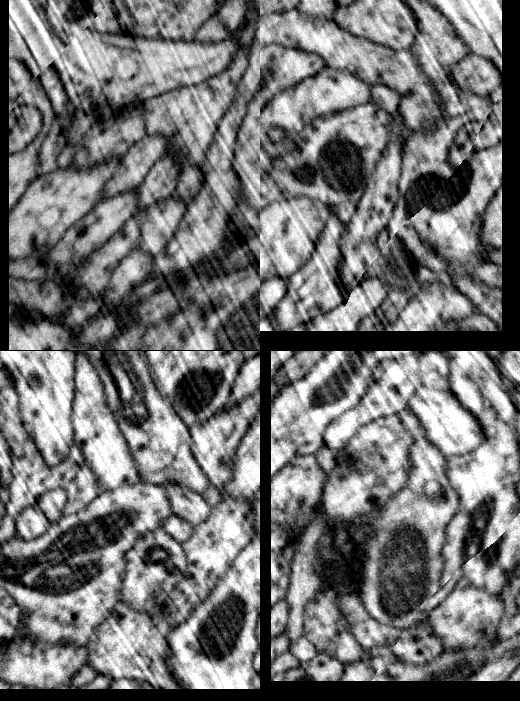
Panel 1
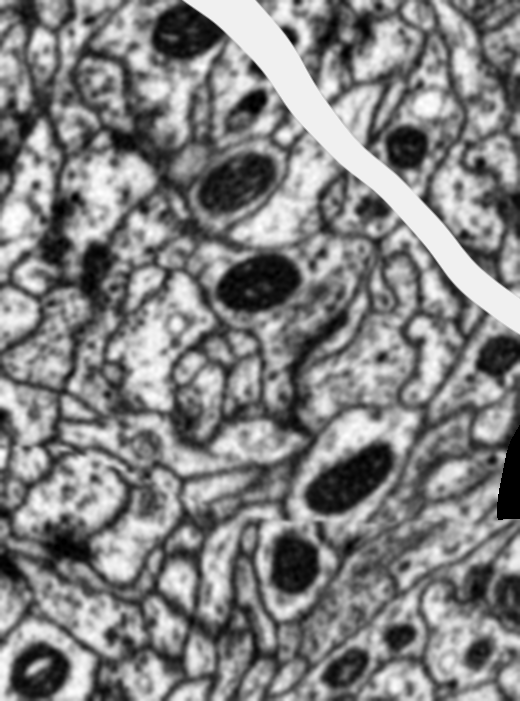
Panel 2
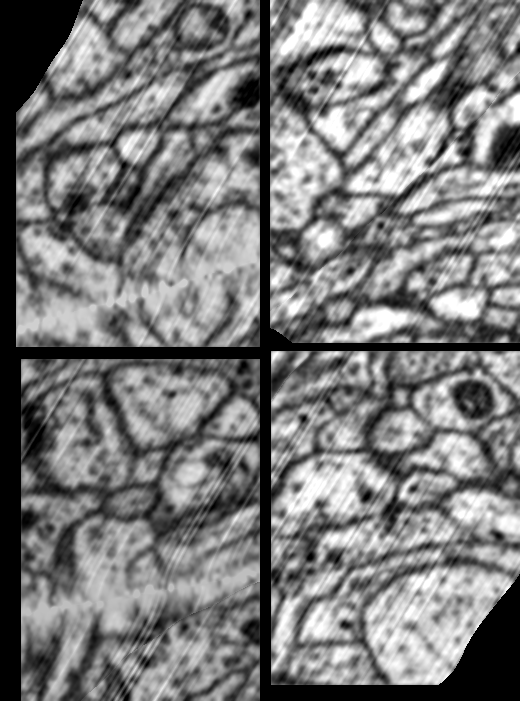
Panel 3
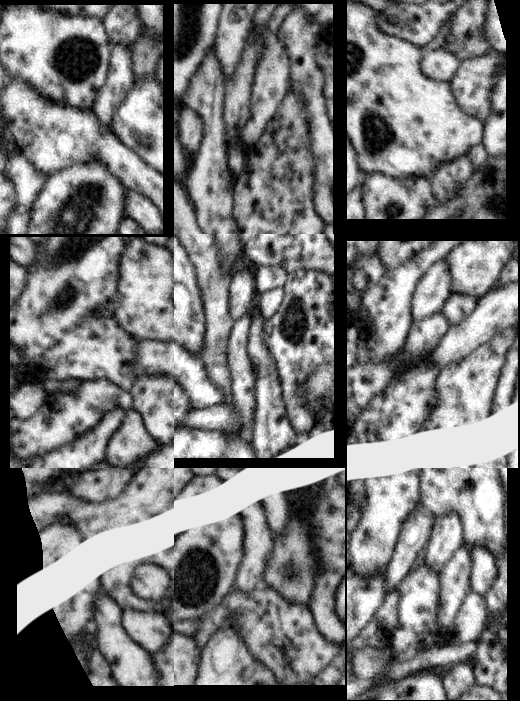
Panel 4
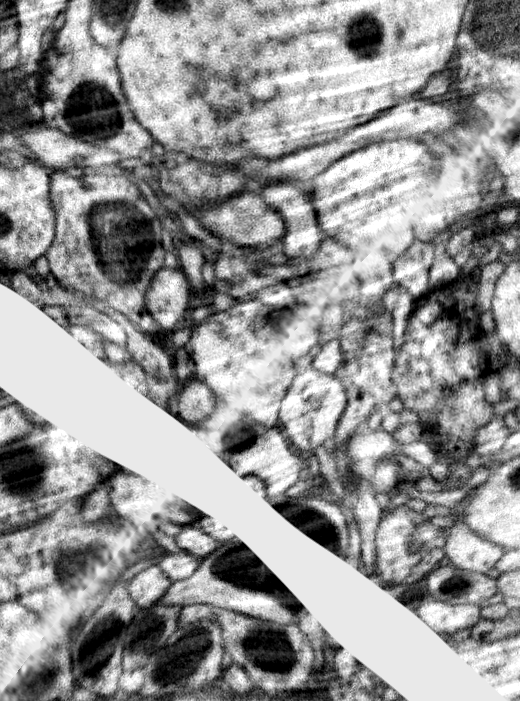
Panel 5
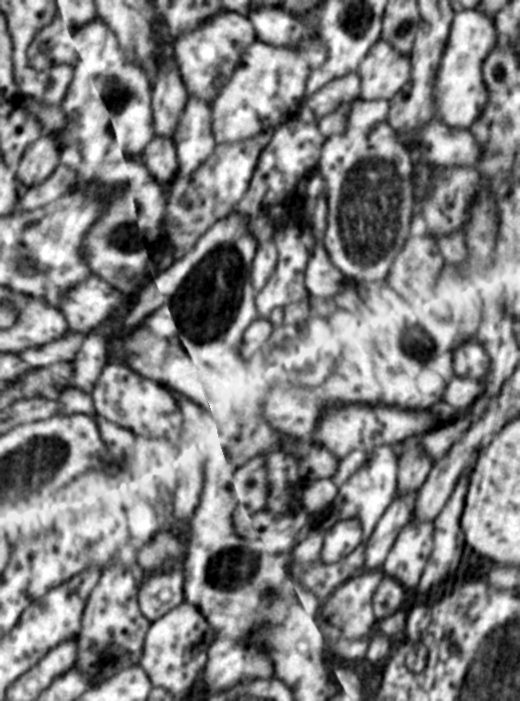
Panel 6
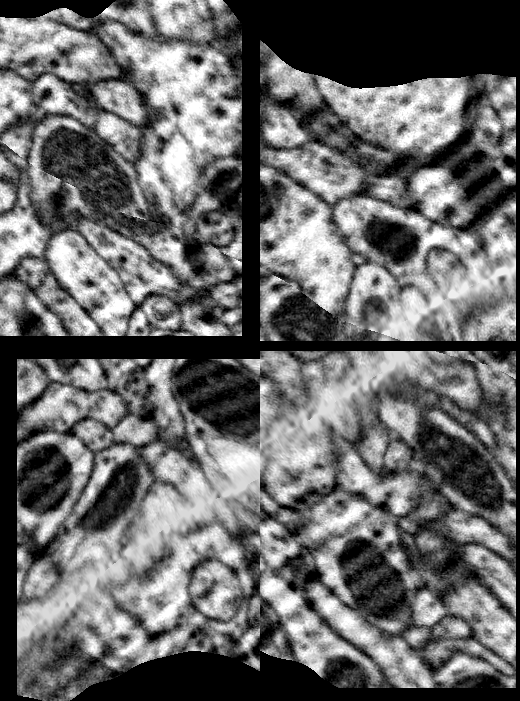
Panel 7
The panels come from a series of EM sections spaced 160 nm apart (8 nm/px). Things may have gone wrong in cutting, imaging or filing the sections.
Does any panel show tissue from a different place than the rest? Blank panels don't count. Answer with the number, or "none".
5

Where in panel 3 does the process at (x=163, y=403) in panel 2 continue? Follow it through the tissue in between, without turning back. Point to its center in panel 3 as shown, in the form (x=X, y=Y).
(x=184, y=307)

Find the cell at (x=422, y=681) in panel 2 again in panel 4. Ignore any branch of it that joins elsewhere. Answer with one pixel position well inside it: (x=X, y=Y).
(x=455, y=581)

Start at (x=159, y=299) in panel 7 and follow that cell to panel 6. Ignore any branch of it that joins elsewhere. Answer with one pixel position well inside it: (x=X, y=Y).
(x=266, y=261)

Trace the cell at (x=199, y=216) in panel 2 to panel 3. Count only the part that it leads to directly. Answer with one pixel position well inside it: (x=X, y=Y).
(x=103, y=548)

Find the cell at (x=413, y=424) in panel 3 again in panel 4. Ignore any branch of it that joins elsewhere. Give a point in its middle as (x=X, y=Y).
(x=434, y=288)

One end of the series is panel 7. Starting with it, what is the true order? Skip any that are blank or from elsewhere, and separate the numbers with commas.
7, 6, 1, 4, 3, 2

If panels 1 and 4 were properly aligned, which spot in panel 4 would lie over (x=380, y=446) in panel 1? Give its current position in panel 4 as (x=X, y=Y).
(x=248, y=65)

